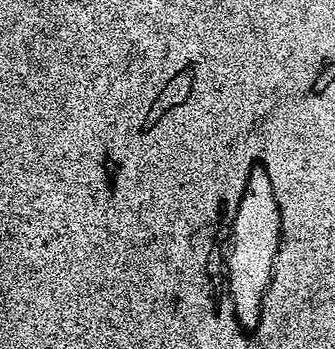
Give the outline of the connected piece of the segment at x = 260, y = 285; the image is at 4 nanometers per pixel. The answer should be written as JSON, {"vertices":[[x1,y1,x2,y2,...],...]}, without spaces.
{"vertices":[[257,167,250,171,246,191,238,203,238,211,234,215,230,230,230,248,226,253,230,299,234,303,234,315,241,329,245,331,254,331,258,327,279,246,280,208,276,206,274,187,270,183,268,173,263,167]]}

